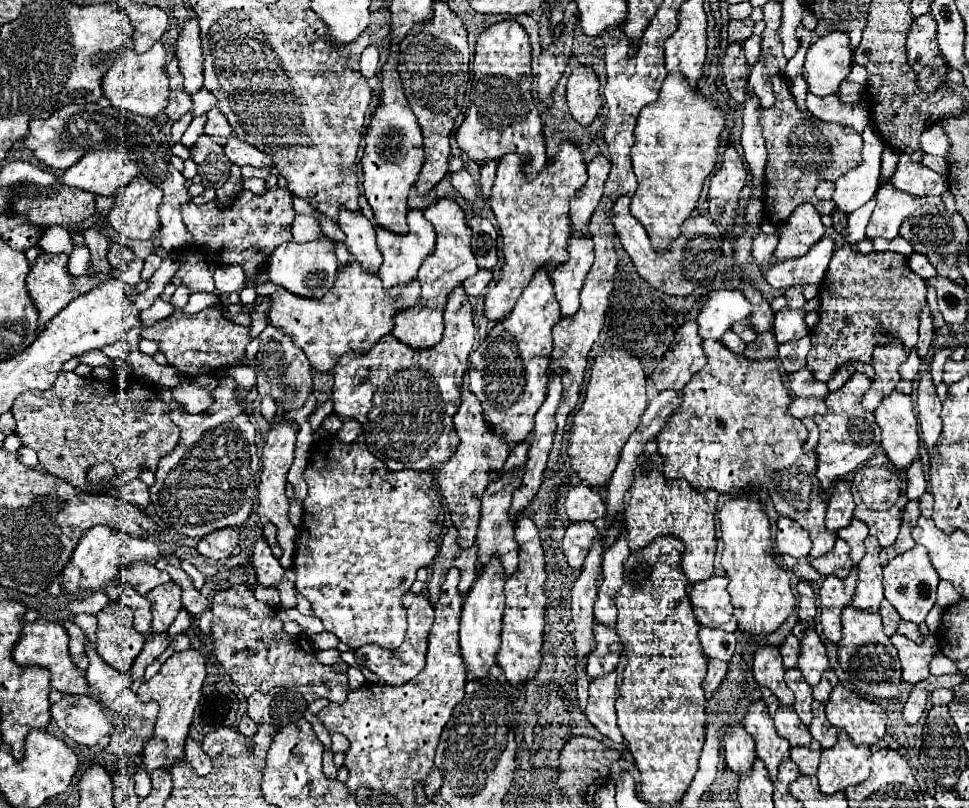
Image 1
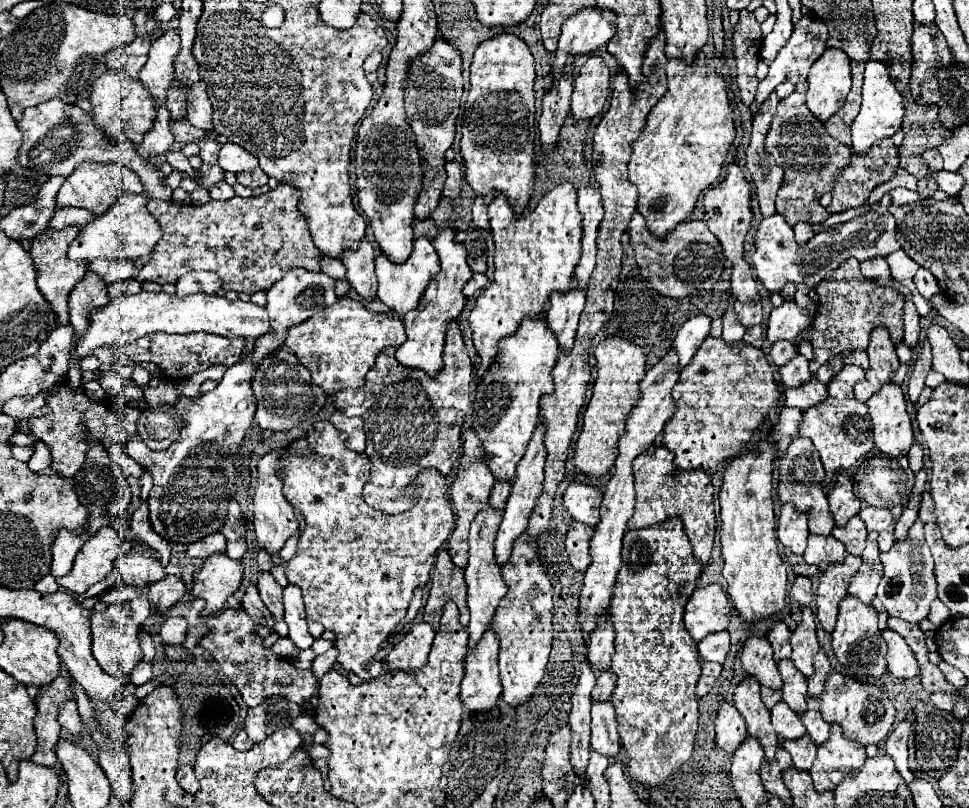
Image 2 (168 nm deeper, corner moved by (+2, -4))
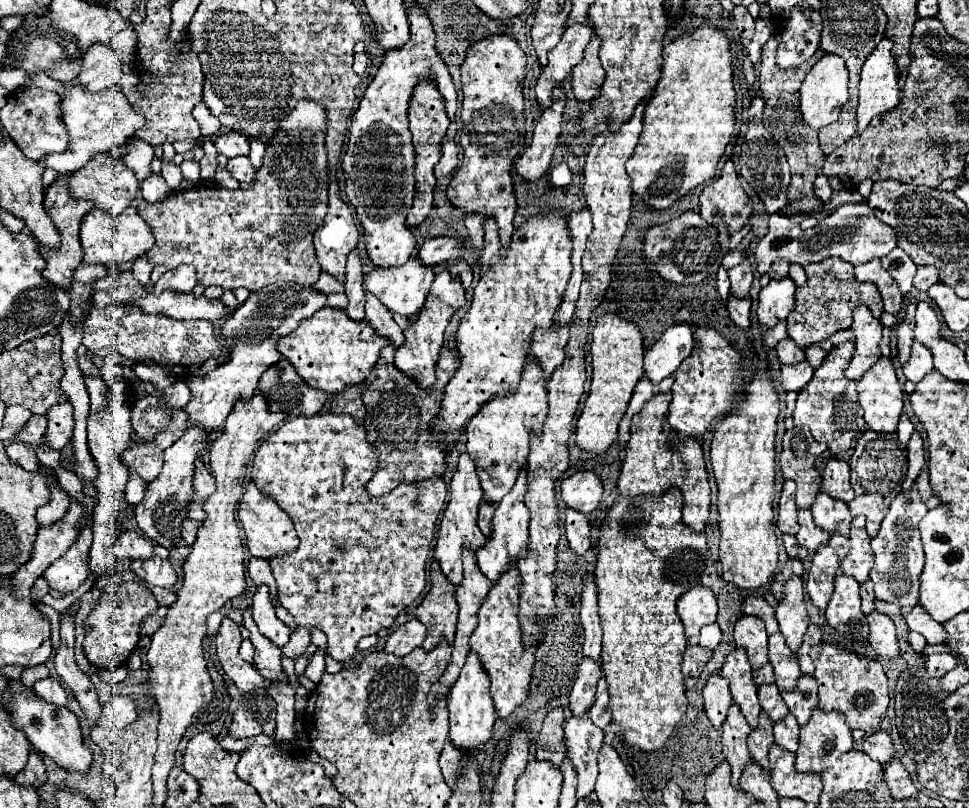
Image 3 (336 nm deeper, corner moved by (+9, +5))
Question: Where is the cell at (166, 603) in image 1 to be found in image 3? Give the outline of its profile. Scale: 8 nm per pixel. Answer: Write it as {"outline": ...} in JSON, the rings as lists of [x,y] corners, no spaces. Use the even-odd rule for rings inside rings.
{"outline":[[[157,555],[147,557],[147,559],[133,559],[131,561],[131,571],[137,573],[141,579],[145,579],[153,585],[165,587],[165,589],[171,589],[177,581],[175,569],[171,567],[169,559],[161,559]]]}

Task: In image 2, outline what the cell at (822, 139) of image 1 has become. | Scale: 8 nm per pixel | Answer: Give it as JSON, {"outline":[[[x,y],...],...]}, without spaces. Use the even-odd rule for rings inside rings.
{"outline":[[[802,82],[788,98],[780,100],[774,114],[774,124],[766,134],[764,144],[768,154],[772,154],[772,158],[778,158],[778,164],[784,170],[784,182],[776,198],[776,212],[782,214],[790,226],[794,226],[796,222],[822,224],[830,216],[830,212],[818,204],[816,192],[824,194],[832,190],[840,170],[844,170],[844,166],[848,166],[848,162],[852,160],[852,146],[832,138],[826,132],[824,124],[818,118],[812,118],[812,112],[808,110],[804,98],[806,90],[808,84]]]}

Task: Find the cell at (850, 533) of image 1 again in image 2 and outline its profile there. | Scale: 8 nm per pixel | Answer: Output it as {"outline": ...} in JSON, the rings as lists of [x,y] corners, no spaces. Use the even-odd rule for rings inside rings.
{"outline":[[[860,516],[850,518],[848,524],[842,526],[842,528],[834,526],[832,536],[846,546],[846,552],[848,552],[848,554],[860,556],[860,554],[864,552],[864,546],[866,546],[866,526],[864,526],[864,522],[860,520]]]}

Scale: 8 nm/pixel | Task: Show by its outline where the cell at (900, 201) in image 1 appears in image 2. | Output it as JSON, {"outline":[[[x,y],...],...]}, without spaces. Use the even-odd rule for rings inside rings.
{"outline":[[[884,194],[884,198],[862,216],[838,224],[836,228],[818,232],[810,242],[802,246],[796,244],[792,228],[784,218],[780,218],[780,214],[762,218],[755,234],[756,250],[750,260],[752,268],[756,270],[756,278],[766,286],[768,292],[780,292],[782,286],[786,284],[796,284],[796,286],[804,284],[814,288],[828,270],[838,268],[846,258],[856,258],[862,262],[866,258],[892,254],[894,250],[900,248],[900,244],[896,240],[896,222],[888,206],[890,206],[890,194]]]}

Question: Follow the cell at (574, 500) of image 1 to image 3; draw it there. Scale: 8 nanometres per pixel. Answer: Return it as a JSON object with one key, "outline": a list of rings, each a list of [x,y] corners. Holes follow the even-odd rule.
{"outline":[[[591,471],[573,473],[569,479],[565,479],[561,483],[563,501],[569,507],[573,507],[585,515],[589,515],[591,511],[595,511],[599,507],[601,495],[603,495],[603,485],[597,479],[597,475]]]}

